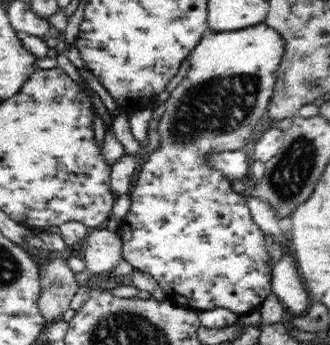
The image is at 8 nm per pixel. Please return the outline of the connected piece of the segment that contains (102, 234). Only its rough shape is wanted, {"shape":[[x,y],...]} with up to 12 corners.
{"shape":[[104,226],[87,233],[86,269],[69,307],[77,312],[88,298],[88,278],[111,273],[122,259],[122,240]]}

